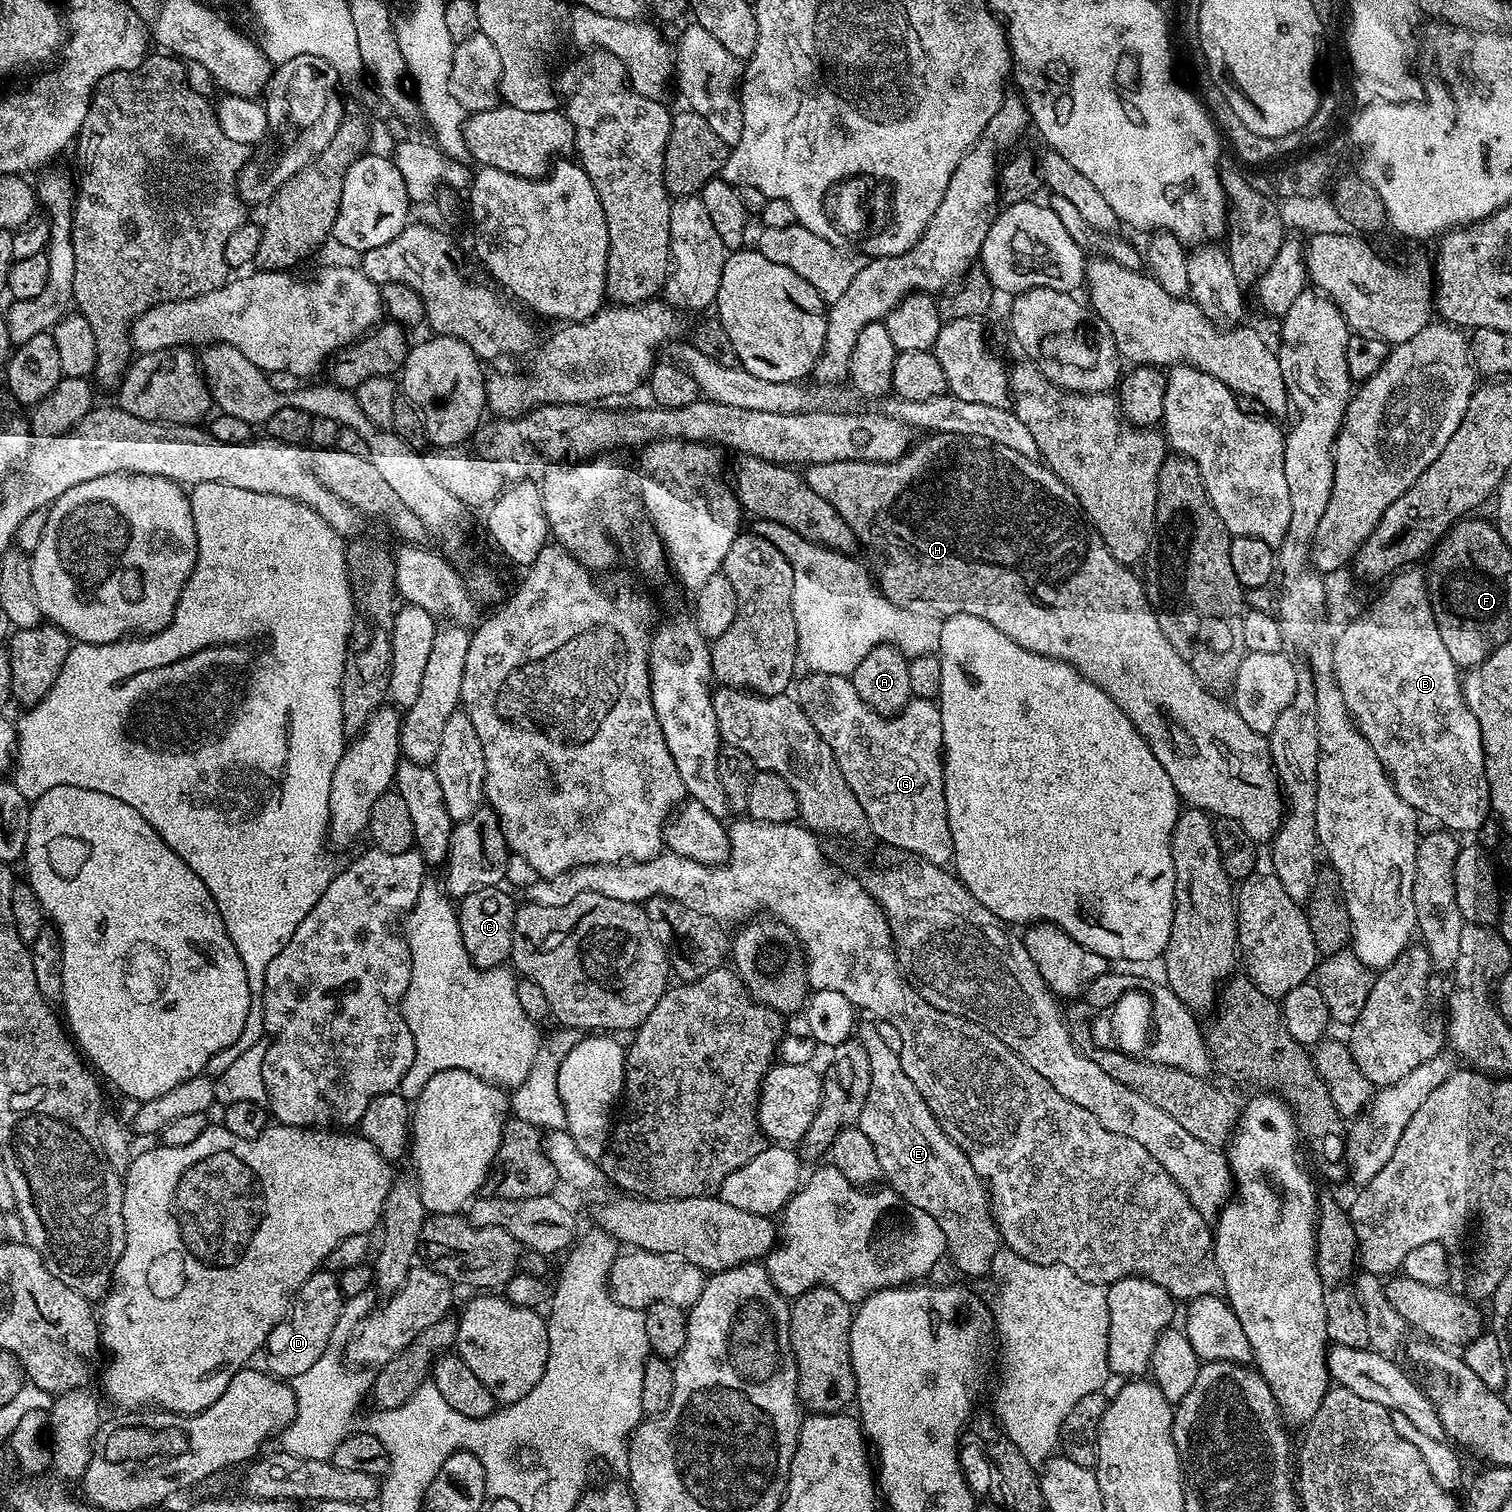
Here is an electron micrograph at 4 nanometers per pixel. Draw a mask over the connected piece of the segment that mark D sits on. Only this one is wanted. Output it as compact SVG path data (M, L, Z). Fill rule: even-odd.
M318 1270L309 1278L292 1298L290 1311L278 1326L268 1335L266 1353L268 1352L267 1371L277 1378L291 1378L306 1374L318 1358L328 1351L333 1339L334 1326L341 1323L340 1307L342 1293L337 1277L327 1270Z

